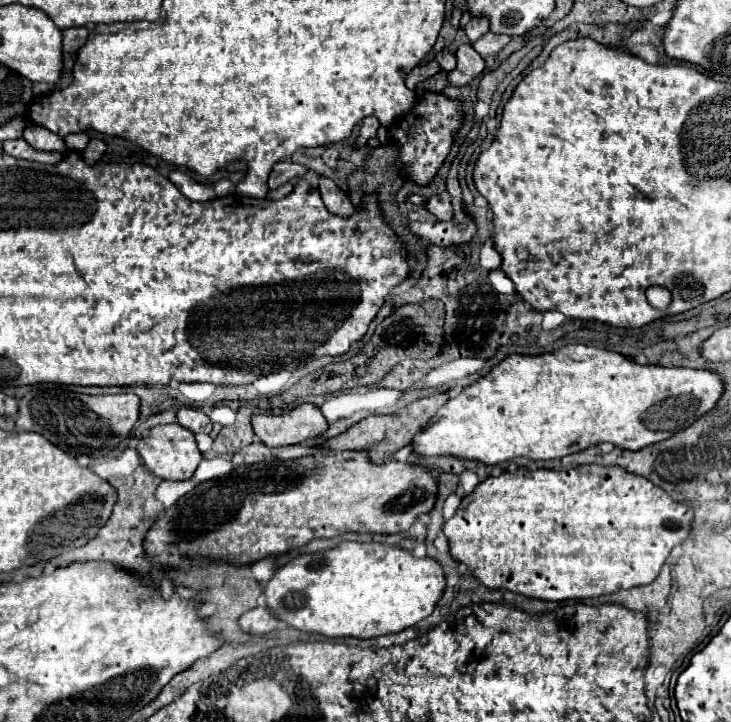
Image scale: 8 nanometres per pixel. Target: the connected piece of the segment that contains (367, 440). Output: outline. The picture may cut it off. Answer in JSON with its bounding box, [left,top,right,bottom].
[328,391,448,463]

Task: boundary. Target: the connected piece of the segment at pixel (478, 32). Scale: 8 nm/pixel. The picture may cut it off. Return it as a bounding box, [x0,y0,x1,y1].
[466,17,490,43]

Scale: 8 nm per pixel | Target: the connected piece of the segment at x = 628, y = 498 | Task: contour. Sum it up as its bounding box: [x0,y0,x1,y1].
[444,465,694,601]

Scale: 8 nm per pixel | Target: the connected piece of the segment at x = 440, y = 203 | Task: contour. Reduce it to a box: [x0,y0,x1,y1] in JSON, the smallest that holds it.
[426,191,454,221]

